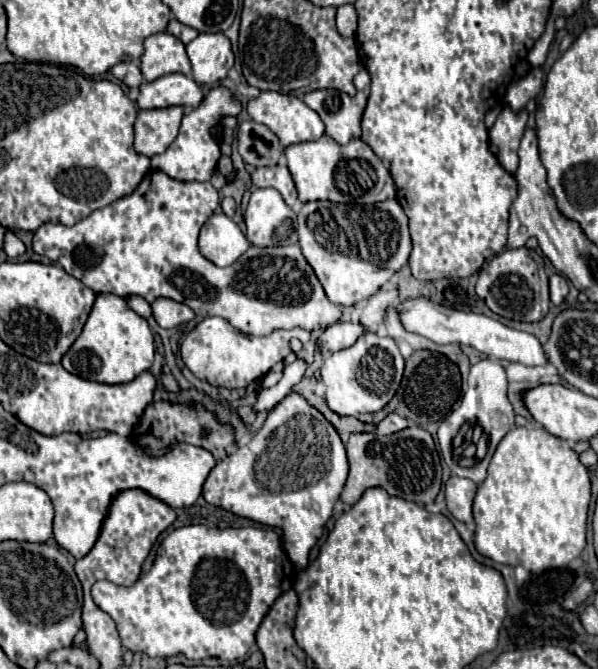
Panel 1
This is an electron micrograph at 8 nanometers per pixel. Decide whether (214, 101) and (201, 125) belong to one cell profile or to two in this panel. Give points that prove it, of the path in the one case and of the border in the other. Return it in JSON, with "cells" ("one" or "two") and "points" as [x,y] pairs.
{"cells":"one","points":[[205,116]]}

